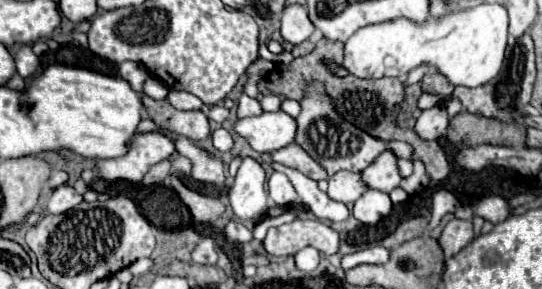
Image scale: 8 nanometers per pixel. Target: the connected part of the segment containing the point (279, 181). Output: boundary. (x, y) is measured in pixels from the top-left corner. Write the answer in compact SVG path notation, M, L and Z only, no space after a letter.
M274 172L274 174L268 178L268 194L270 194L270 198L274 200L274 204L276 204L276 206L282 206L282 208L300 204L300 198L298 198L292 182L290 182L288 176L282 174L282 172Z

